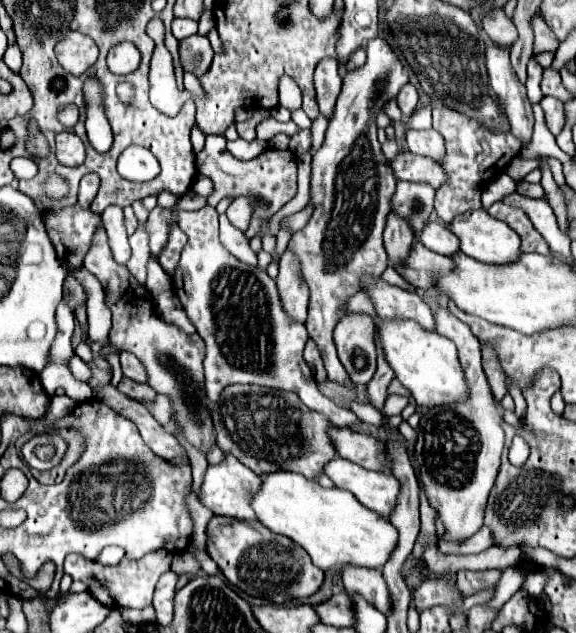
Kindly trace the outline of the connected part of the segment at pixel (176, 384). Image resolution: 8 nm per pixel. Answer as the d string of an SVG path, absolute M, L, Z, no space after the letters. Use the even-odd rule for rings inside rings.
M105 230L97 232L97 244L89 250L83 264L105 288L105 300L113 312L113 328L109 332L111 344L117 344L121 350L133 352L149 372L149 386L159 394L167 394L173 400L173 422L183 430L185 438L197 446L199 450L207 452L209 444L215 442L213 424L209 416L209 398L203 390L203 352L205 344L201 336L185 336L179 328L165 324L155 308L151 294L141 288L129 274L129 270L117 264L109 252Z

